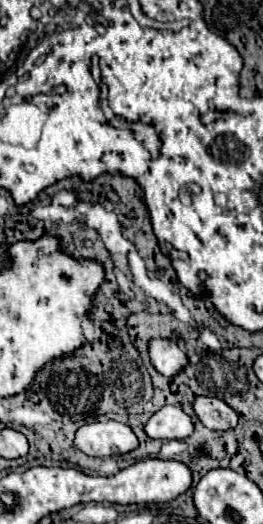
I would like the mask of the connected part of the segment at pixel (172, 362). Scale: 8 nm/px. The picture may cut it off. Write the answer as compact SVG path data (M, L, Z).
M153 339L149 343L149 355L153 367L167 377L179 375L179 371L187 367L187 359L189 359L187 351L171 339Z

